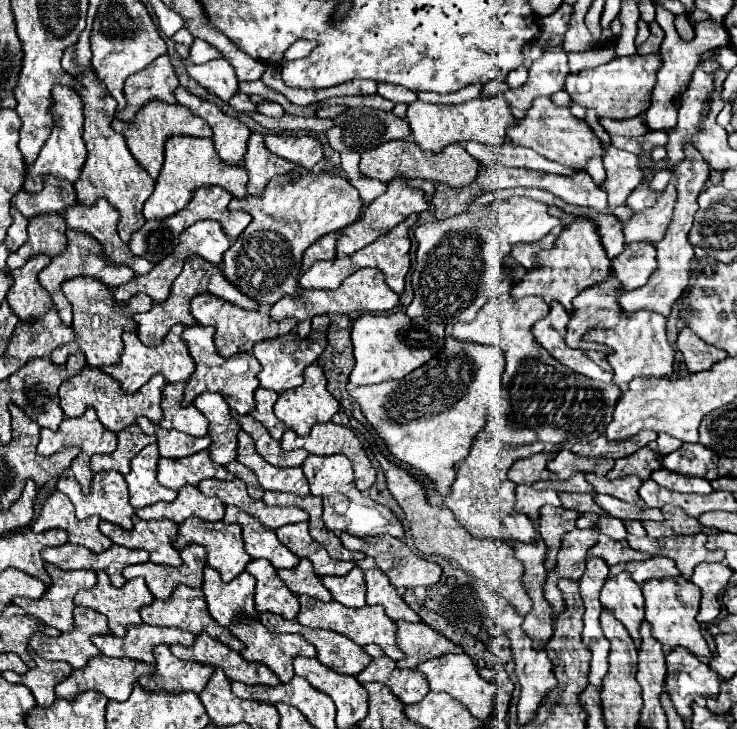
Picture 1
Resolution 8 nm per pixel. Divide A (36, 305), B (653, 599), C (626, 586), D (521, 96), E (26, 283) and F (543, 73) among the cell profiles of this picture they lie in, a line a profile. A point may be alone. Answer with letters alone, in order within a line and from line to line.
A E
B
C
D F

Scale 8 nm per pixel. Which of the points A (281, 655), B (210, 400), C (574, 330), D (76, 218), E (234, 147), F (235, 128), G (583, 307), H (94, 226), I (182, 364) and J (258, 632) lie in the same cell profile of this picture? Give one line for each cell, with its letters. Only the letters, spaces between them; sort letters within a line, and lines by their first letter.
A J
B
C G
D H
E F
I

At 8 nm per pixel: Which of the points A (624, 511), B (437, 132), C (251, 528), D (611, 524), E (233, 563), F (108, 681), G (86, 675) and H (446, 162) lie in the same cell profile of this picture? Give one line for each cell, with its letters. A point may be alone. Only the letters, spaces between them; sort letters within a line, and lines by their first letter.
A
B
C
D
E
F G
H

